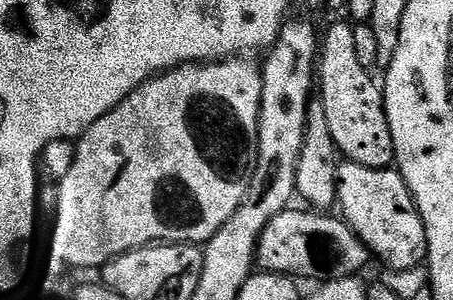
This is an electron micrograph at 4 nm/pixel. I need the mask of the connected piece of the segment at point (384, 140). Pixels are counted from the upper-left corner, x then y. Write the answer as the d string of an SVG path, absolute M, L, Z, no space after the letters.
M347 20L344 21L330 26L328 30L325 28L322 33L318 58L318 99L326 107L326 121L330 123L330 135L341 154L347 160L362 163L362 167L386 169L396 160L396 148L390 135L390 123L386 119L384 90L378 84L377 78L376 81L372 78L373 74L369 69L358 63L358 55L354 52L354 28Z

